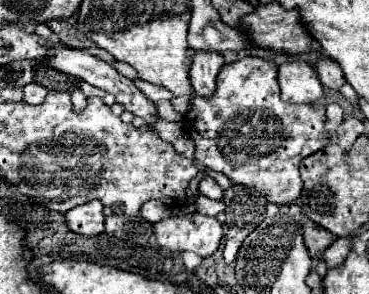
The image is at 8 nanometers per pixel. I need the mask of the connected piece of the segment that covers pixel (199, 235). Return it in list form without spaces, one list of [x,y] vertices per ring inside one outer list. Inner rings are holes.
[[[200,212],[188,216],[170,216],[154,224],[156,242],[162,248],[184,252],[192,250],[200,256],[212,256],[222,240],[222,224]]]

